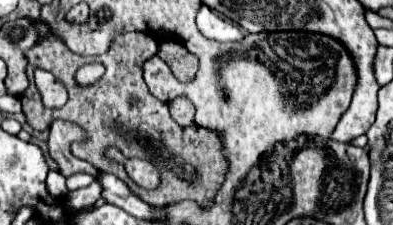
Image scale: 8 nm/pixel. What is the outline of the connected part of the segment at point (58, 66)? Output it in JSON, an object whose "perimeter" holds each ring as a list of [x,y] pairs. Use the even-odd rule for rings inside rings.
{"perimeter":[[[39,25],[41,41],[27,51],[27,75],[29,75],[29,89],[21,95],[23,113],[27,115],[27,121],[35,129],[47,129],[53,119],[65,119],[81,125],[89,139],[85,143],[73,143],[71,153],[79,159],[89,161],[103,173],[113,173],[119,179],[123,179],[143,201],[151,205],[169,205],[173,201],[197,201],[203,209],[213,205],[213,197],[217,195],[217,189],[225,183],[225,173],[229,171],[229,163],[225,161],[225,147],[221,145],[221,133],[213,133],[213,129],[205,129],[199,125],[181,127],[177,121],[173,121],[169,107],[155,99],[143,77],[141,77],[141,63],[157,53],[157,39],[149,33],[123,33],[117,39],[113,39],[109,51],[101,57],[81,57],[69,51],[53,33]],[[99,61],[105,65],[105,75],[95,81],[93,85],[79,85],[75,79],[75,73],[81,65]],[[41,67],[45,71],[51,71],[59,83],[69,93],[69,101],[61,109],[47,109],[41,101],[41,93],[33,81],[35,69]],[[109,147],[117,147],[123,157],[141,157],[147,161],[153,161],[153,165],[161,171],[161,185],[155,191],[147,191],[139,187],[135,181],[131,181],[125,173],[123,163],[111,161],[105,151]]]}

